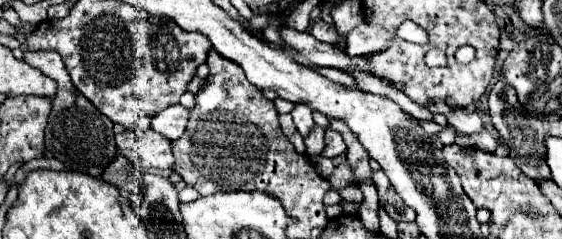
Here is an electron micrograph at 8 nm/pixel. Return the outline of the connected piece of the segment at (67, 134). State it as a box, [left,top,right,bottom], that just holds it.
[24,50,116,178]

